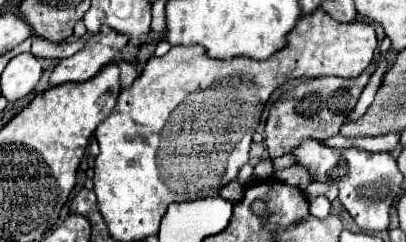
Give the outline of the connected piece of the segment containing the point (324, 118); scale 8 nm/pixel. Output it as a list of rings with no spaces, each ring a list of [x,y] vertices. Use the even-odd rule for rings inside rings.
[[[367,69],[355,77],[355,79],[343,79],[343,77],[321,77],[321,79],[311,79],[301,83],[299,87],[285,91],[279,101],[271,107],[269,117],[267,117],[267,125],[265,125],[265,145],[267,151],[273,157],[281,157],[285,153],[289,153],[303,137],[313,137],[313,139],[329,139],[333,135],[339,133],[339,127],[345,123],[345,119],[349,117],[349,113],[353,111],[363,87],[367,85],[367,75],[371,75],[371,71],[367,73]]]

